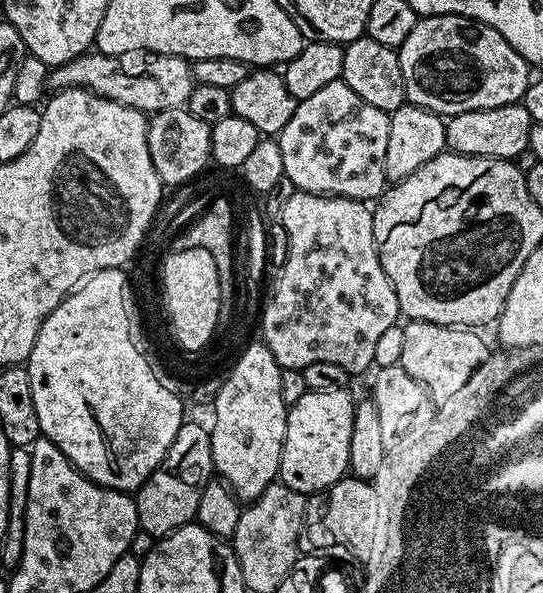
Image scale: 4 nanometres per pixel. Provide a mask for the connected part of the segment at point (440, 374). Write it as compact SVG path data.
M423 320L409 321L402 328L404 334L404 350L401 365L416 382L420 382L430 391L430 396L438 404L449 400L452 394L468 382L475 368L484 363L488 355L488 347L477 335L477 331L469 328L455 328L448 324L433 324Z

